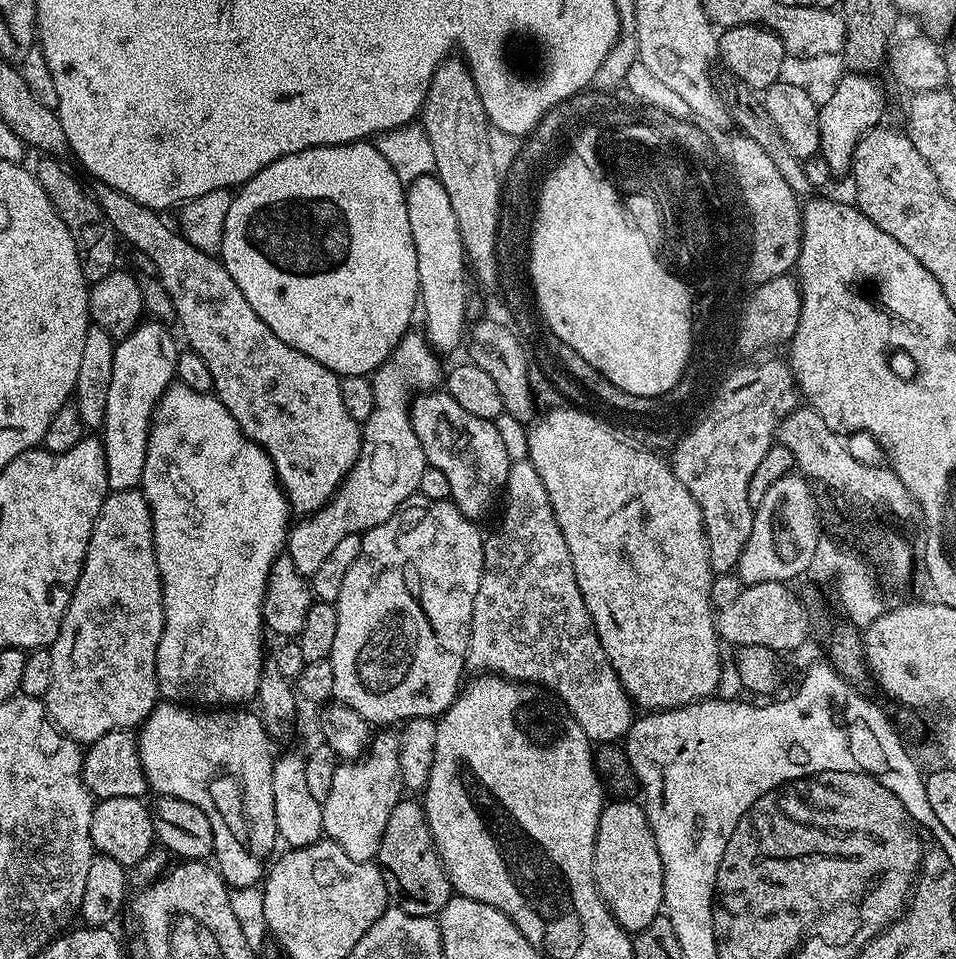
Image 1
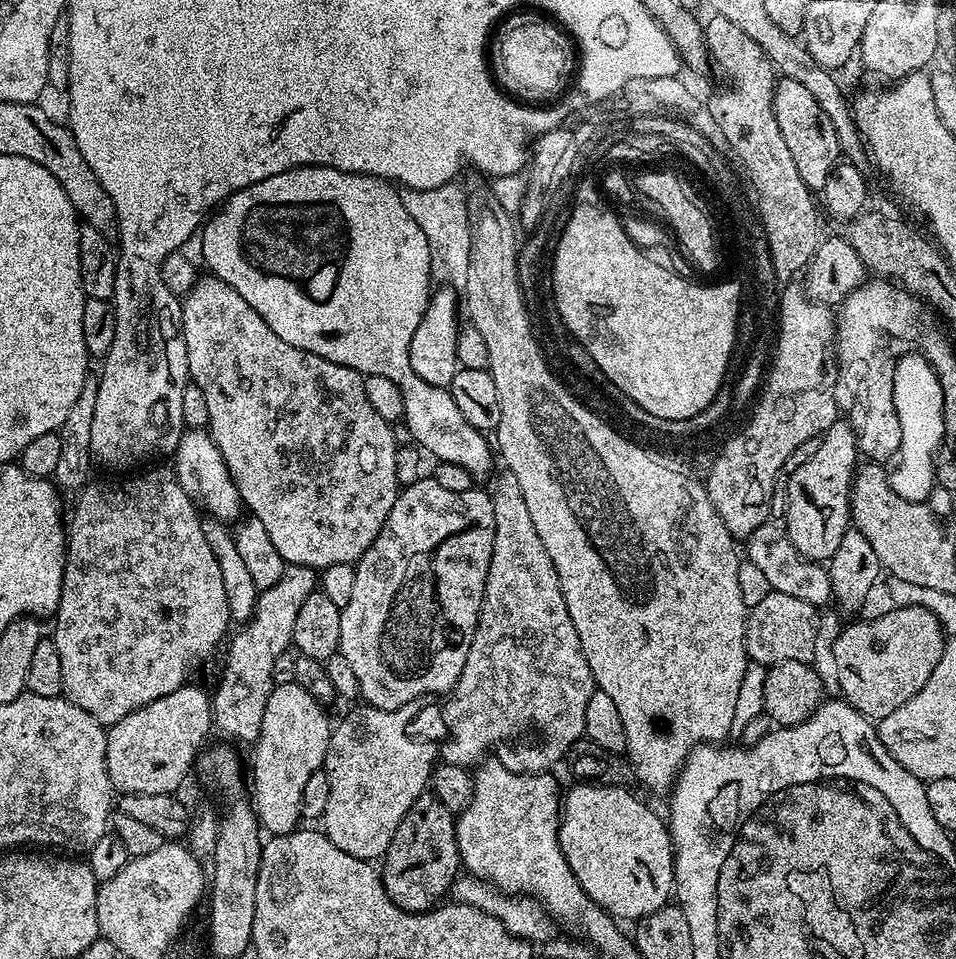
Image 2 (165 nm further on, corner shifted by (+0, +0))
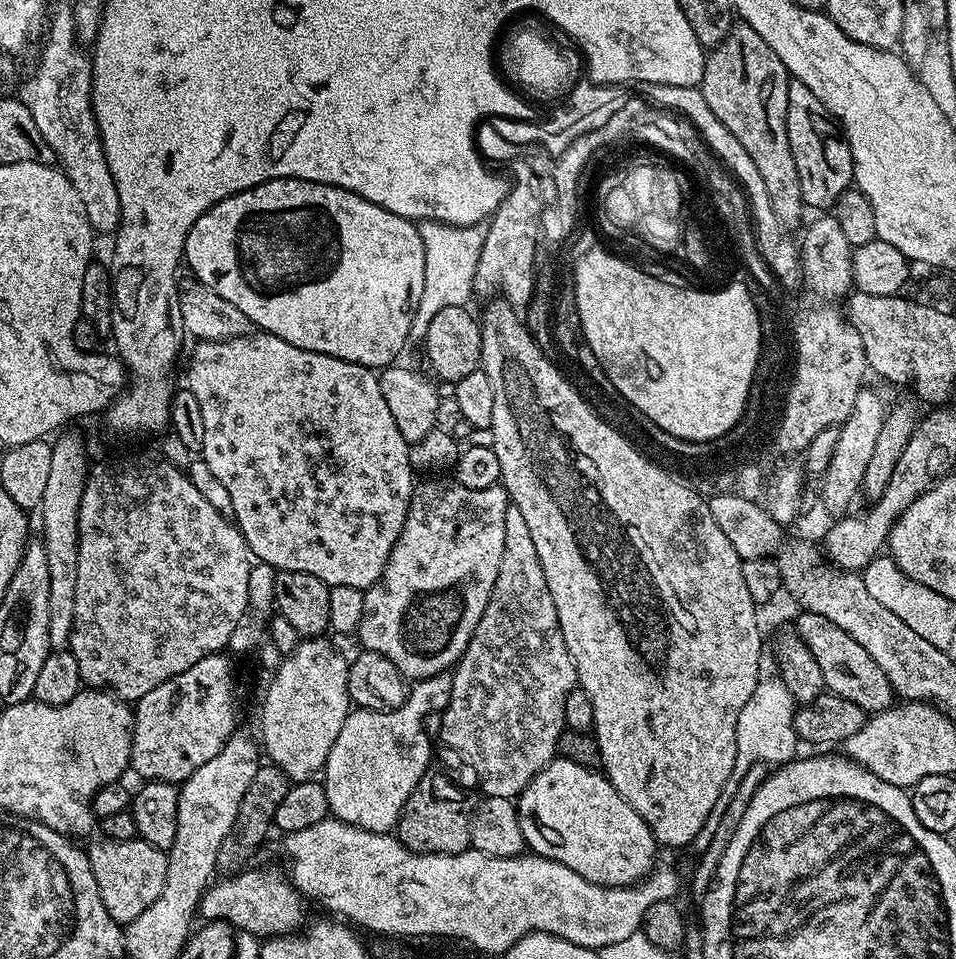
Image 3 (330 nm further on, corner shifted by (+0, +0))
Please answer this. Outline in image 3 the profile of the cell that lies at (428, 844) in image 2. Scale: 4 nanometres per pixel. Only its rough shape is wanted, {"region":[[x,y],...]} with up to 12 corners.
{"region":[[432,770],[394,832],[415,852],[469,851],[470,803]]}

